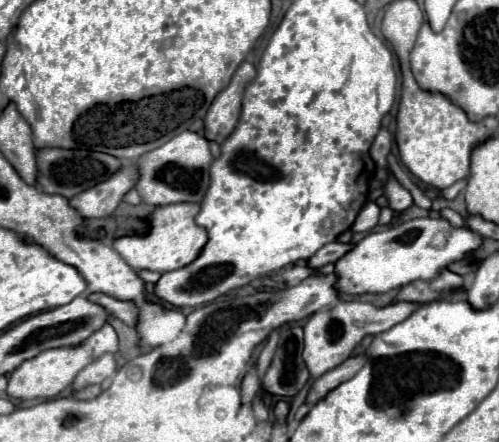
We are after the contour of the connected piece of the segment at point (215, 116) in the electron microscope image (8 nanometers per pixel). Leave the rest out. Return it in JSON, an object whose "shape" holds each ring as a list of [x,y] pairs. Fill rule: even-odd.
{"shape":[[[242,63],[236,69],[230,85],[216,95],[204,117],[204,137],[208,141],[222,143],[234,131],[240,119],[244,89],[248,87],[248,83],[252,83],[254,77],[256,69],[250,63]]]}

